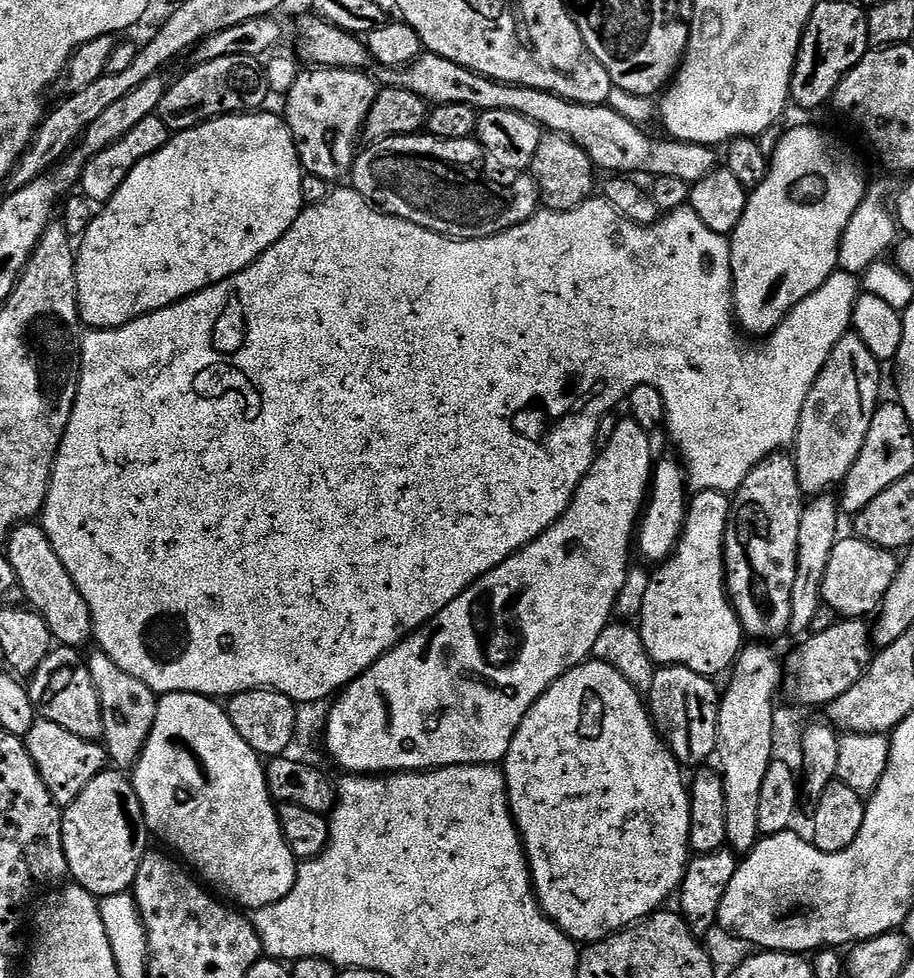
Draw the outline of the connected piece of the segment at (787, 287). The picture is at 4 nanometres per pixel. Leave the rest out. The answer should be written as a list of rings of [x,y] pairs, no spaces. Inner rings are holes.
[[[792,128],[780,136],[778,146],[770,153],[766,178],[749,191],[742,222],[738,222],[730,237],[734,315],[737,325],[749,337],[770,336],[798,302],[814,294],[837,271],[840,243],[869,187],[870,180],[864,177],[855,158],[839,148],[822,129]]]

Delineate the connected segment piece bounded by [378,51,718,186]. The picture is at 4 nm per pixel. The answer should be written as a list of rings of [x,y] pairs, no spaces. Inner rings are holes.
[[[425,51],[414,63],[404,68],[385,68],[379,73],[379,83],[390,88],[405,88],[410,94],[418,94],[418,98],[428,101],[429,105],[461,103],[462,106],[470,106],[480,112],[490,110],[510,110],[514,114],[522,114],[522,118],[530,118],[535,124],[540,125],[544,132],[557,132],[582,146],[586,154],[592,159],[593,165],[604,174],[636,174],[632,172],[645,172],[648,178],[665,176],[666,178],[682,178],[689,186],[702,182],[706,174],[715,172],[718,161],[714,153],[713,145],[695,144],[685,140],[655,140],[644,133],[645,129],[634,121],[628,121],[607,104],[579,104],[573,100],[567,100],[561,96],[555,96],[553,92],[527,88],[521,84],[503,84],[501,80],[491,80],[488,76],[478,74],[466,66],[458,66],[458,62],[450,62],[450,58],[442,58],[438,54]]]

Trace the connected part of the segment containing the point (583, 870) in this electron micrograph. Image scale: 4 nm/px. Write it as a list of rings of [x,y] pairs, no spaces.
[[[589,658],[583,664],[562,674],[562,678],[555,680],[522,718],[522,726],[518,726],[510,742],[510,750],[502,761],[502,771],[512,820],[520,832],[524,853],[528,855],[528,869],[532,872],[536,899],[540,901],[544,913],[555,921],[557,927],[571,940],[575,940],[577,945],[597,944],[615,932],[621,932],[623,928],[639,924],[653,912],[663,909],[667,905],[664,903],[671,896],[673,899],[674,893],[684,883],[684,874],[688,870],[690,859],[690,788],[686,783],[686,776],[683,776],[685,773],[681,764],[672,757],[671,750],[660,739],[660,733],[652,725],[652,717],[648,714],[641,693],[637,692],[614,666]]]

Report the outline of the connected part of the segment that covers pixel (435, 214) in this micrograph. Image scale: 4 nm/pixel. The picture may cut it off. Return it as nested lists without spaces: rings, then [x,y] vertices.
[[[417,134],[395,136],[382,142],[374,142],[361,147],[356,154],[350,173],[350,187],[374,208],[379,208],[387,216],[397,216],[406,222],[414,222],[431,232],[449,236],[451,240],[477,240],[490,238],[499,232],[510,230],[536,215],[541,207],[540,191],[531,175],[515,177],[512,188],[491,188],[480,177],[480,167],[486,164],[486,157],[480,141],[439,140],[437,136]]]

